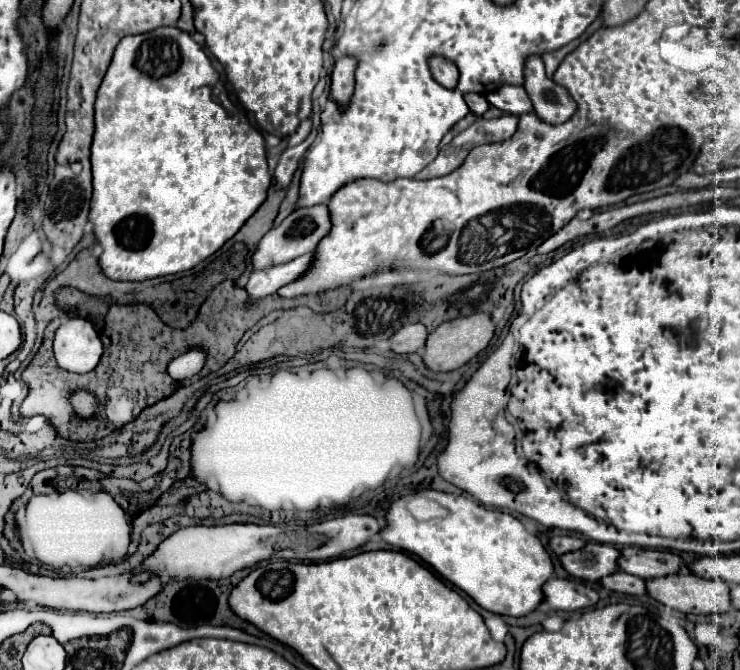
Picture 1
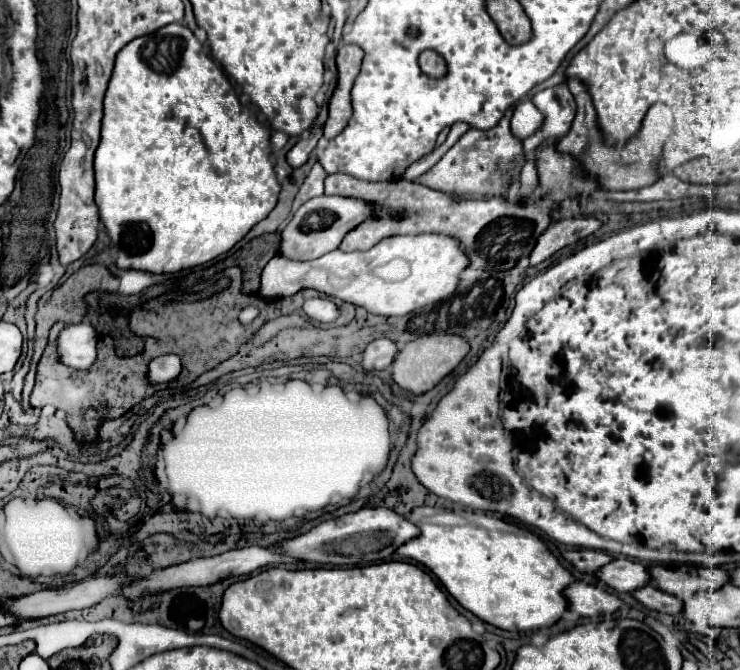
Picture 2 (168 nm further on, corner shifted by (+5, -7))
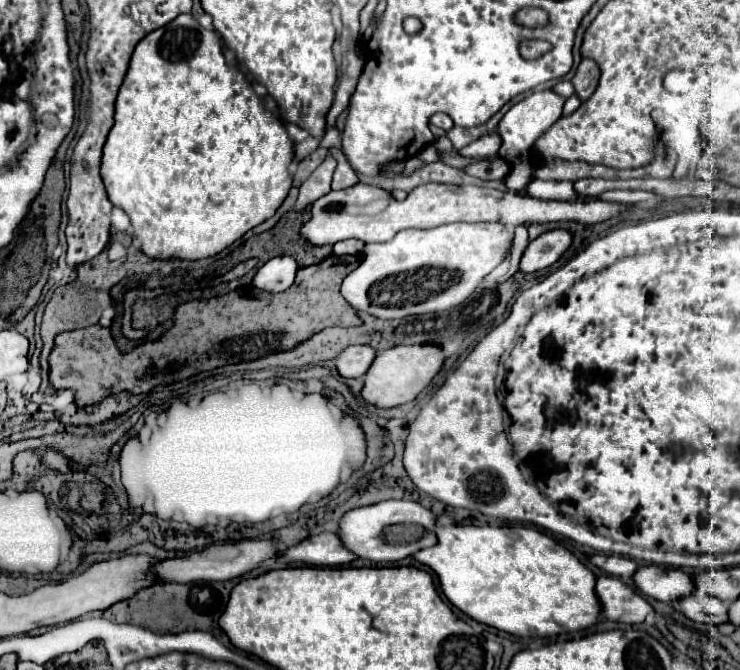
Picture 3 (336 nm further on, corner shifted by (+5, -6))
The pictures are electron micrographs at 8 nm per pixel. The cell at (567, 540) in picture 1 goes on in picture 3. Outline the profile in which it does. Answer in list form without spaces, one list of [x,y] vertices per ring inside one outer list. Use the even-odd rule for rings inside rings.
[[[594,554],[590,556],[590,562],[598,568],[602,568],[606,574],[616,576],[616,578],[630,578],[634,574],[634,570],[638,568],[638,564],[630,558],[624,556],[614,556],[614,554]]]

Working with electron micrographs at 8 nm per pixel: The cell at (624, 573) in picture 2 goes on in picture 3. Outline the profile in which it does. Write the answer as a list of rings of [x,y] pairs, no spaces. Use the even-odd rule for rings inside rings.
[[[644,564],[636,570],[632,582],[636,590],[642,592],[644,596],[668,604],[692,592],[692,576],[672,566]]]

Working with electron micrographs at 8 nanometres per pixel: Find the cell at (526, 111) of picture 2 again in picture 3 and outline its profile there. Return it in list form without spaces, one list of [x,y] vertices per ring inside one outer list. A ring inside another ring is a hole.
[[[552,90],[534,92],[528,98],[514,104],[498,124],[498,134],[502,138],[500,156],[510,162],[516,162],[522,156],[526,156],[532,150],[536,138],[540,138],[562,116],[562,106],[564,106],[564,100],[558,94],[554,94]]]

